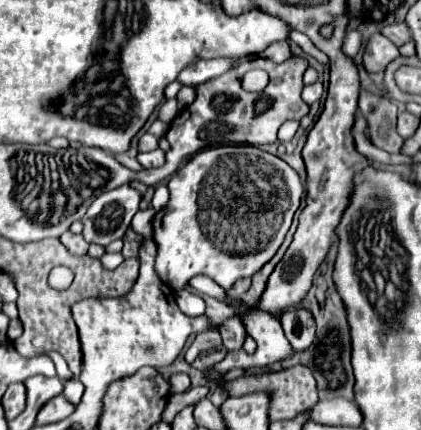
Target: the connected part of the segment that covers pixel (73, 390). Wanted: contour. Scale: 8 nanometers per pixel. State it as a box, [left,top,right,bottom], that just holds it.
[63,379,83,405]

